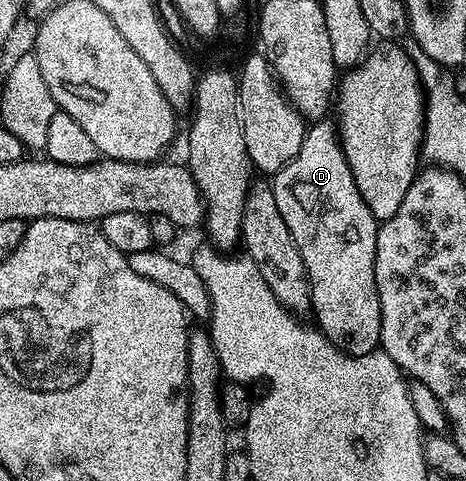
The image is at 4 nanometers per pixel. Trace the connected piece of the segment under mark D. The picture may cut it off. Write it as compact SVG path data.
M335 120L313 121L307 126L302 147L290 163L286 163L271 178L274 199L306 267L306 275L312 292L311 312L316 313L315 324L324 338L336 349L349 353L352 357L361 357L375 353L380 349L382 331L382 311L378 299L378 287L374 279L374 251L376 250L376 216L366 207L366 199L354 183L350 163L346 163L344 148L340 145L338 125Z

